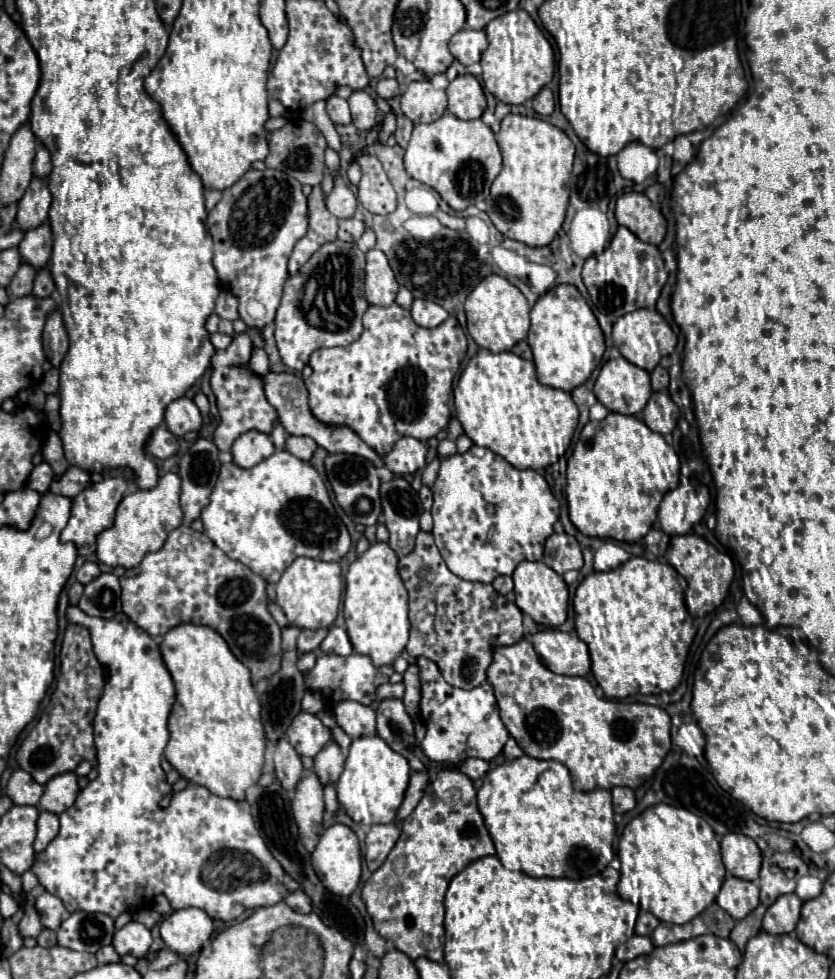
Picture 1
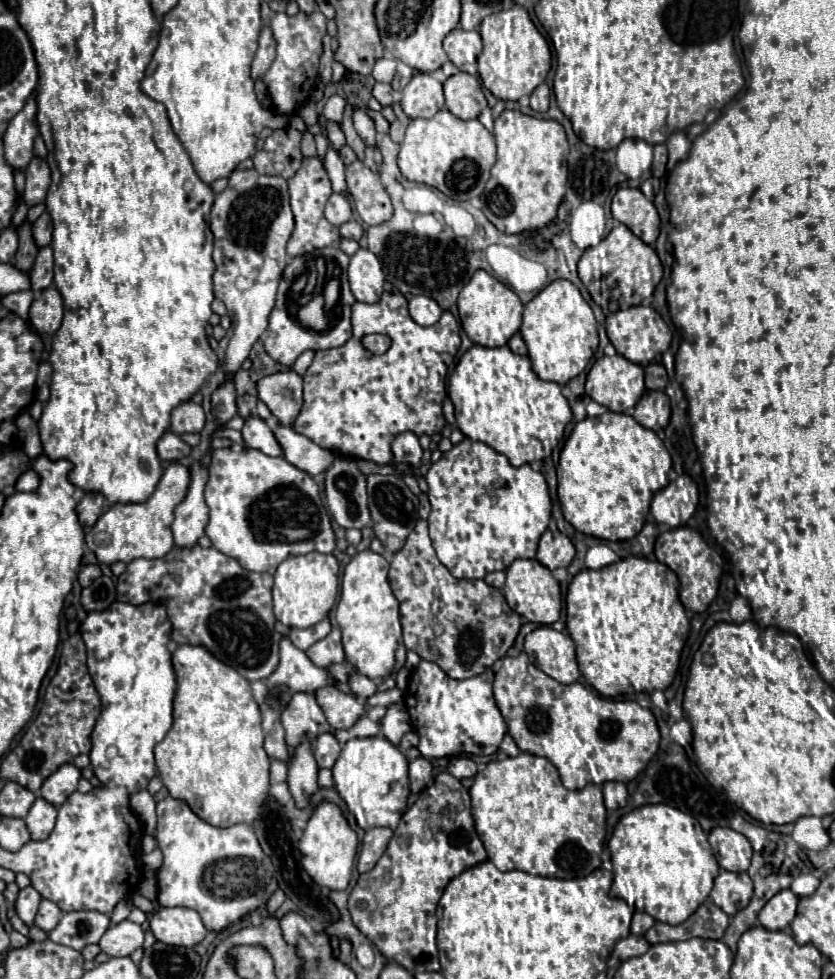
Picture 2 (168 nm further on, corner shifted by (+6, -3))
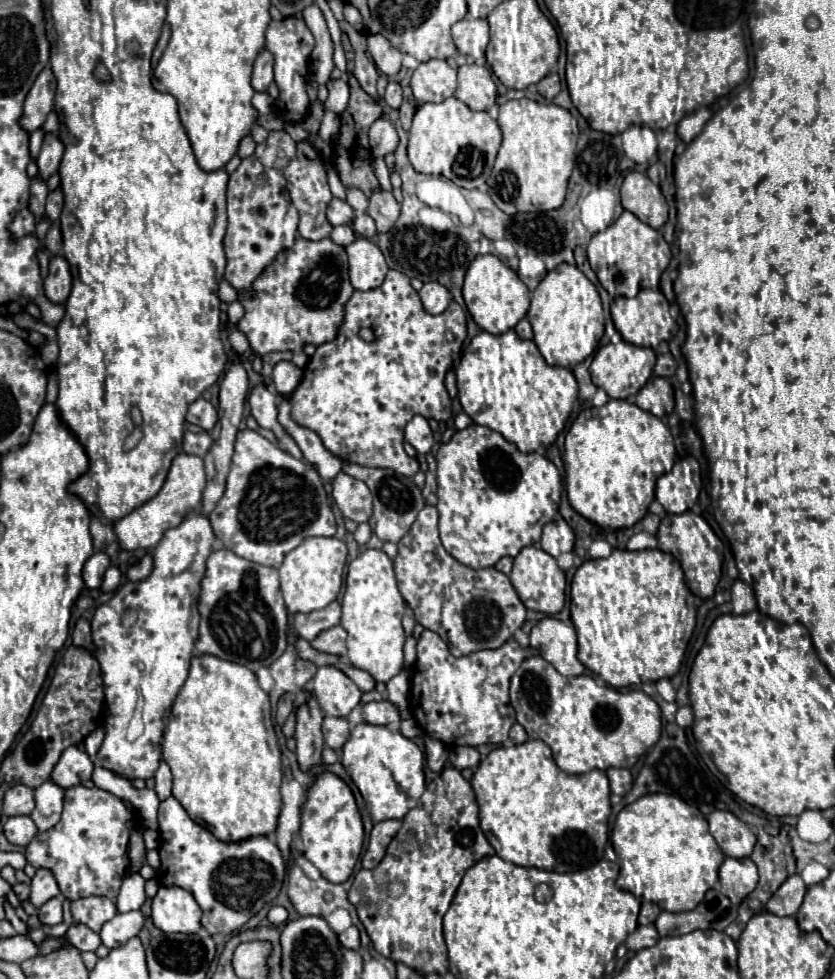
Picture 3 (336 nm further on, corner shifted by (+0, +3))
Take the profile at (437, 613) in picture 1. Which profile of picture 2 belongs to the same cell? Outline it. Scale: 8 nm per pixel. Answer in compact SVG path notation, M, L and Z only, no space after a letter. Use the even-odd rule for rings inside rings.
M426 521L416 523L404 547L394 555L388 581L400 601L404 647L426 661L434 661L448 677L456 681L476 677L494 667L514 645L522 625L520 615L508 607L502 591L488 587L484 581L452 577L434 553Z

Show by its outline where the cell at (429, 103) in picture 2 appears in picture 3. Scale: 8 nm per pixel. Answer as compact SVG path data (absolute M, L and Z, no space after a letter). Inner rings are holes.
M430 59L420 63L412 73L410 87L414 91L414 99L422 103L440 103L454 95L456 89L456 67L450 67L448 61Z

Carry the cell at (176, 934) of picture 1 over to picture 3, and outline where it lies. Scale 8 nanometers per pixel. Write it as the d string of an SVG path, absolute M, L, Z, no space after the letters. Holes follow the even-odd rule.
M160 885L152 899L152 921L164 933L196 933L200 915L198 903L182 887Z

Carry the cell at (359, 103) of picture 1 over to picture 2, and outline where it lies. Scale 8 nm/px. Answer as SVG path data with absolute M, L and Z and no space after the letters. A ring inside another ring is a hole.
M354 107L352 109L352 121L354 121L356 133L364 139L364 143L374 145L376 143L376 129L374 129L374 121L368 117L366 109Z

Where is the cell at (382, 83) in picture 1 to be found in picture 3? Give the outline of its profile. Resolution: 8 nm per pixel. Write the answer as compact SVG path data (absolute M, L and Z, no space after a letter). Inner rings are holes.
M390 81L386 87L386 95L384 95L384 103L392 109L398 109L402 103L402 89L396 81Z

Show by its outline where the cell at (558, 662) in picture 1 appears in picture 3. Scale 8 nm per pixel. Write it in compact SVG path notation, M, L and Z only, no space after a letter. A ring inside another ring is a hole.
M546 617L530 633L530 645L540 651L540 655L554 665L560 675L574 677L584 673L584 665L576 657L576 631L572 625L560 619Z

